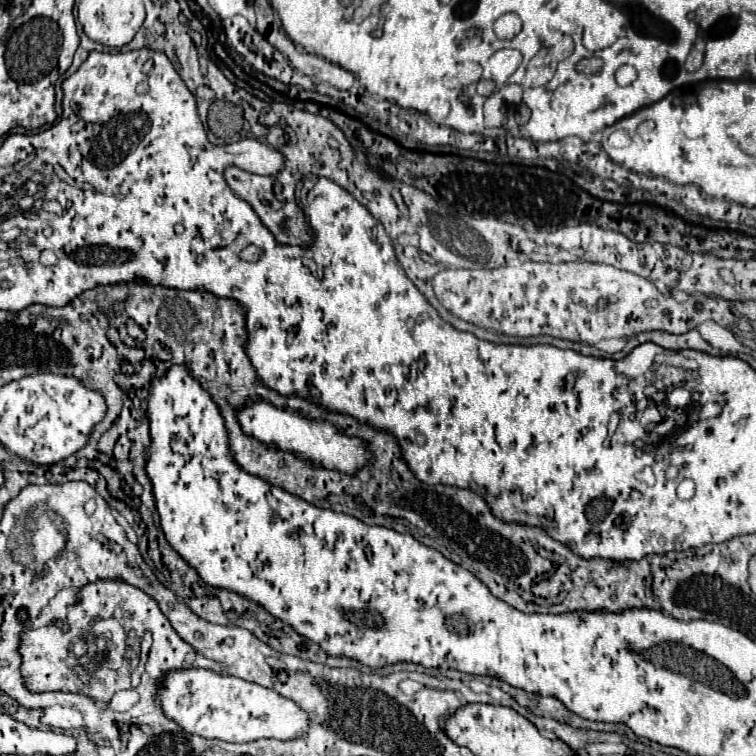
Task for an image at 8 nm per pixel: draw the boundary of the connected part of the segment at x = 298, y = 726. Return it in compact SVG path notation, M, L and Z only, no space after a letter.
M183 669L167 673L159 691L165 715L177 721L187 733L229 743L249 743L257 739L289 741L303 737L309 729L309 715L291 699L273 689L243 681L239 677L213 673L207 669Z

